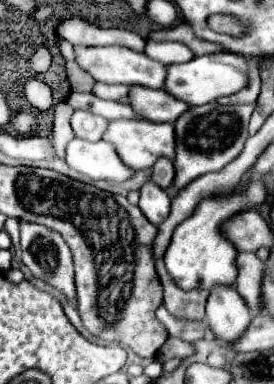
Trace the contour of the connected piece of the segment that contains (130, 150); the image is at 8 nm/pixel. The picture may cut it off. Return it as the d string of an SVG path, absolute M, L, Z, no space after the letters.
M117 119L117 121L109 121L103 139L115 147L119 159L127 167L133 167L133 171L153 167L153 163L163 155L169 159L175 157L175 133L171 123L151 123L143 119Z

